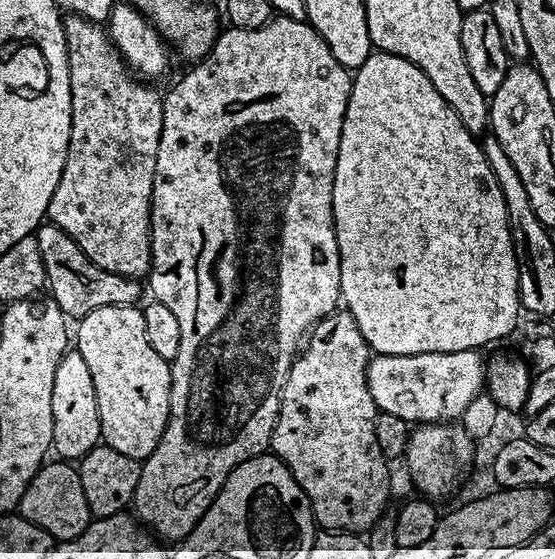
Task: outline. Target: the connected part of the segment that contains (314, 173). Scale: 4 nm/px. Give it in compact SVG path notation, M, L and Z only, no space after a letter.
M274 16L273 20L268 21L263 27L258 29L234 29L225 27L220 30L215 39L215 43L211 47L211 51L206 57L202 57L189 70L170 87L169 90L164 90L161 106L163 107L163 131L159 135L159 151L155 155L155 183L151 191L151 211L149 212L149 234L151 235L151 263L147 274L147 289L151 292L152 300L163 303L175 315L175 319L179 322L179 355L171 362L171 376L169 379L169 418L165 424L165 428L161 430L161 438L159 443L153 446L151 455L146 457L141 462L141 474L139 475L139 483L137 490L131 502L132 508L137 508L136 516L139 518L142 526L150 525L156 536L162 542L180 543L188 537L189 532L195 528L201 521L202 515L209 510L209 505L217 498L217 492L223 487L223 483L231 475L231 471L235 467L239 467L239 463L243 463L252 457L262 456L270 448L273 439L273 428L279 416L279 407L281 406L281 392L283 391L283 383L287 379L287 375L293 366L293 360L297 358L299 350L302 348L303 342L306 340L307 334L318 321L321 321L330 313L334 312L342 304L341 299L341 260L339 259L339 243L335 235L335 227L333 226L333 180L335 179L335 163L339 155L339 139L343 131L343 119L347 115L347 103L351 99L351 87L353 86L354 74L343 67L343 63L339 63L339 59L335 59L335 55L331 55L331 47L327 47L327 43L323 40L316 31L309 26L308 21L296 21L290 17Z

